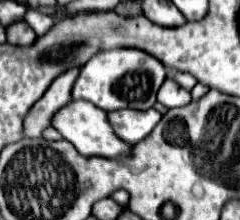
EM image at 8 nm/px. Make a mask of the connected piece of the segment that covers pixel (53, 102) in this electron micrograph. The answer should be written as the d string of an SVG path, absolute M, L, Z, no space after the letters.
M69 68L67 72L59 74L51 86L47 88L47 92L39 98L39 102L29 110L29 116L25 120L25 134L29 138L39 138L43 134L45 128L51 126L53 116L71 102L71 88L73 88L73 80L77 78L79 68Z

